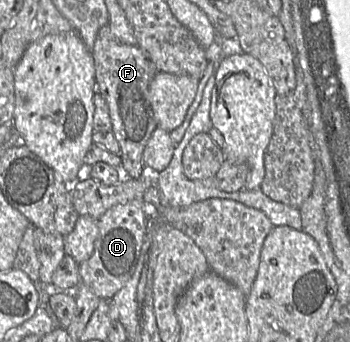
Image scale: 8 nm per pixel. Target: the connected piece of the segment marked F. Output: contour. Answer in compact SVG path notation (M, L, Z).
M108 24L98 30L91 55L95 69L95 92L101 94L108 106L111 131L120 148L121 165L131 178L137 179L144 168L143 150L157 127L148 92L149 83L158 72L157 68L137 44L121 43Z

